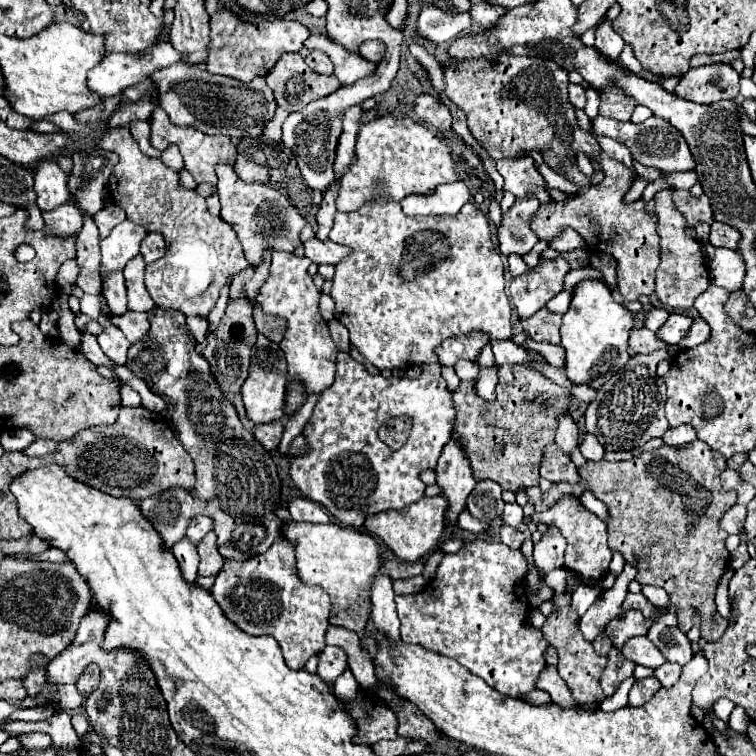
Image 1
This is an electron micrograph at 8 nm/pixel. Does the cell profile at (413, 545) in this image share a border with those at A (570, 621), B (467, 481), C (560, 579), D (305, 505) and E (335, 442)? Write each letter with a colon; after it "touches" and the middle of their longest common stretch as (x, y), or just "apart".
A: apart
B: touches (447, 506)
C: apart
D: apart
E: touches (392, 509)

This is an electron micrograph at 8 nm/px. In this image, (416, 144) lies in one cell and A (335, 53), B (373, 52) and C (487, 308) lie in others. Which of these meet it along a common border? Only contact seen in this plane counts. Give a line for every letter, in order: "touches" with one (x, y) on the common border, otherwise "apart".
A: apart
B: apart
C: touches (368, 203)

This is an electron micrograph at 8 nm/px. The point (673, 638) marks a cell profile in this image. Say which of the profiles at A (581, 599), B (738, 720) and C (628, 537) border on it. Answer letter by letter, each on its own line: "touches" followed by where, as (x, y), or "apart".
A: apart
B: apart
C: touches (677, 621)

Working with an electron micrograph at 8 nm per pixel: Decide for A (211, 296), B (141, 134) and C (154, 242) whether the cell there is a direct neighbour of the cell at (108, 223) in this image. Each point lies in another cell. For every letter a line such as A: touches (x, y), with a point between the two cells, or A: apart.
A: touches (120, 208)
B: apart
C: apart

